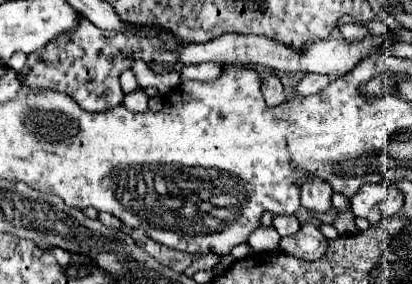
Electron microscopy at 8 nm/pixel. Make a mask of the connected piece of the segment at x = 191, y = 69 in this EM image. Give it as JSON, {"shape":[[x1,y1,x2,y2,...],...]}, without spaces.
{"shape":[[207,62,203,64,191,66,183,66,181,68,181,76,185,80,199,80,202,82,209,82,215,80,221,76,224,65,217,64,215,62]]}

